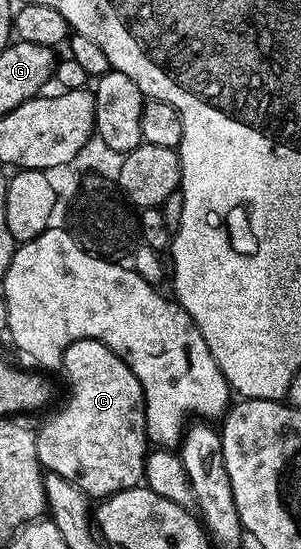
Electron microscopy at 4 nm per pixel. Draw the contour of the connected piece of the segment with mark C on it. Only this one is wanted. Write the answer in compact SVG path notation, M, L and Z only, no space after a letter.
M81 339L72 345L68 345L68 349L62 354L61 370L66 371L66 379L74 386L74 392L70 395L70 400L47 421L41 428L37 428L37 445L36 453L43 468L49 474L59 475L68 481L72 481L72 485L79 487L84 494L90 496L91 500L101 501L110 495L116 494L118 491L127 491L129 487L137 487L143 482L146 473L146 456L148 454L148 440L146 437L146 399L142 396L142 386L140 381L136 381L136 373L132 373L132 369L128 369L128 365L116 353L112 353L112 349L105 347L100 341L95 339Z

